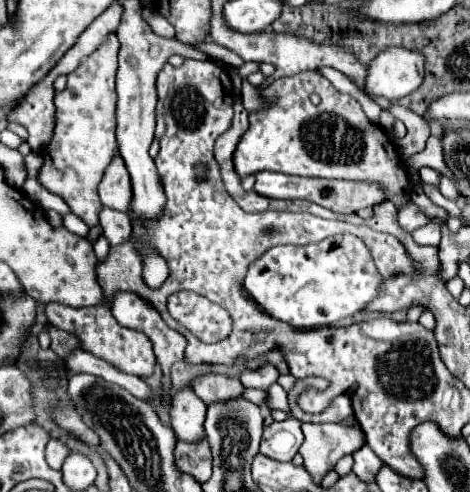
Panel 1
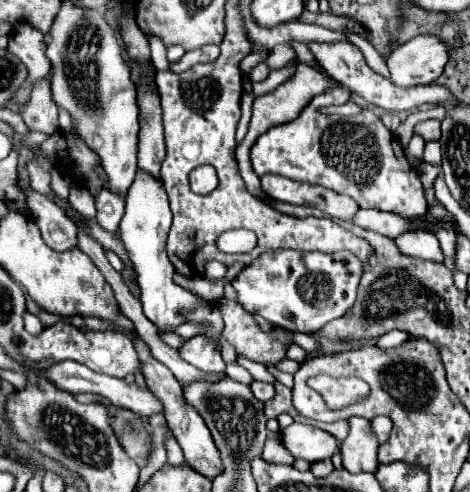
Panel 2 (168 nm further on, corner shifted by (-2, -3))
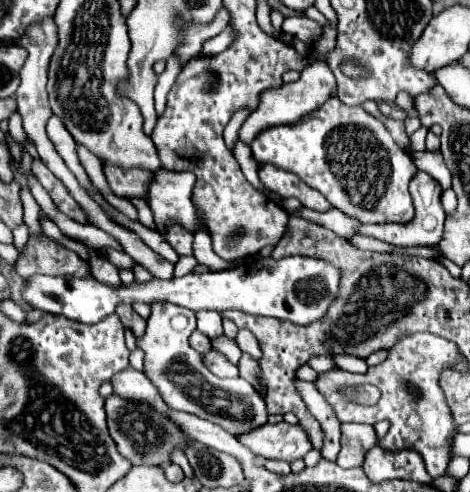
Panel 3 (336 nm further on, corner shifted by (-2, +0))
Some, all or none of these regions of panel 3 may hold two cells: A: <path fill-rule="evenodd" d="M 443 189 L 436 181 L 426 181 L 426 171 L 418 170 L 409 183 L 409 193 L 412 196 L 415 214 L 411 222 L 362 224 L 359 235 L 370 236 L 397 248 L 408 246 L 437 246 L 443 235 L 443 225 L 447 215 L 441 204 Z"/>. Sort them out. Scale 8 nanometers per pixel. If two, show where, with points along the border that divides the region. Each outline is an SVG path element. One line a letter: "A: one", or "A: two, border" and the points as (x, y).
A: one

